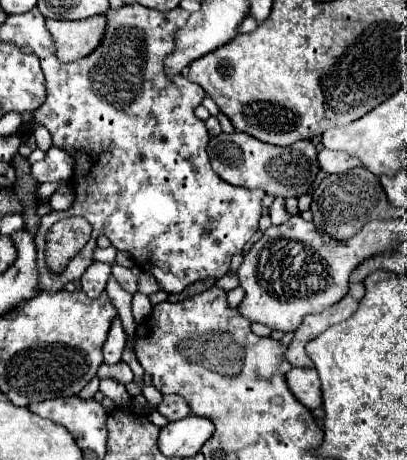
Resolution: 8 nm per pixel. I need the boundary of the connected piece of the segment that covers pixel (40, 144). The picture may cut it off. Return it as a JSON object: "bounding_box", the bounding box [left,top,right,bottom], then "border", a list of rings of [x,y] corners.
{"bounding_box":[33,125,51,151],"border":[[[37,125],[37,129],[33,131],[33,137],[35,137],[35,141],[37,141],[37,149],[49,151],[49,147],[51,147],[51,135],[49,135],[49,131],[47,131],[45,127]]]}

